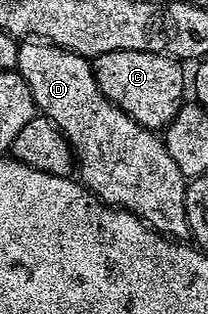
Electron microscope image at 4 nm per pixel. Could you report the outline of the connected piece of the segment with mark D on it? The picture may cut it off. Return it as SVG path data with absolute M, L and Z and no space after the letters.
M26 38L18 46L16 71L24 78L34 99L35 109L41 115L47 116L70 144L70 151L76 161L77 179L93 196L111 208L139 216L145 224L149 224L154 231L161 232L167 238L190 236L190 227L186 225L187 178L182 176L176 162L168 154L163 137L157 131L137 124L103 94L94 77L91 61L87 57L69 52L67 48L57 48L55 44Z

